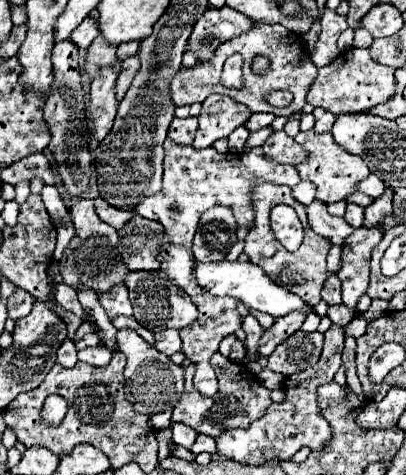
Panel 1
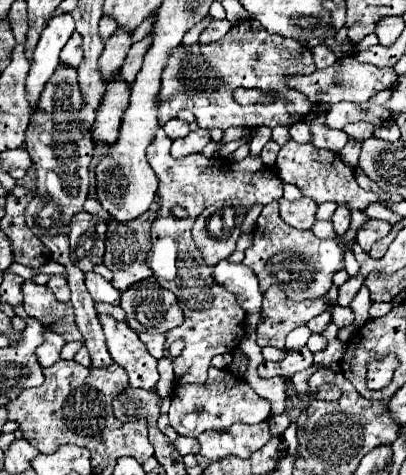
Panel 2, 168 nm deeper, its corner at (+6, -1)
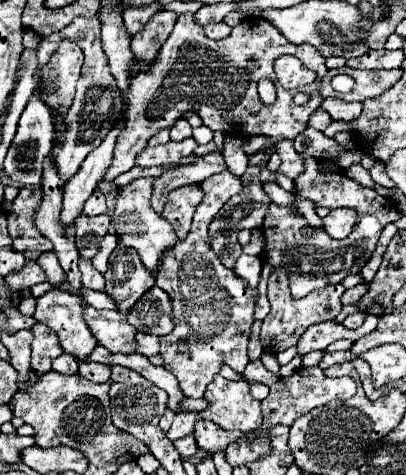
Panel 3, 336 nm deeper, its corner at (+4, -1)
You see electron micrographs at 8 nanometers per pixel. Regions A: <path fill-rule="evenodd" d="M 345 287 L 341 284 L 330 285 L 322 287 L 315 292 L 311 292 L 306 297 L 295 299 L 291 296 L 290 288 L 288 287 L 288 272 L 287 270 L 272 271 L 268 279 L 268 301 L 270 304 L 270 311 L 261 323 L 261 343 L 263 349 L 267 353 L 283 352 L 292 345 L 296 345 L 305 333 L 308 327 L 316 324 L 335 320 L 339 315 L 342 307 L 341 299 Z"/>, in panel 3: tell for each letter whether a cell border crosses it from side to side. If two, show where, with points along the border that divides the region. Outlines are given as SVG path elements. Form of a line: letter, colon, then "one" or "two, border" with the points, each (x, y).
A: one

